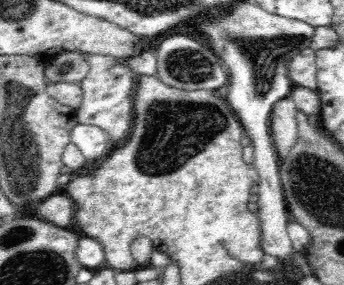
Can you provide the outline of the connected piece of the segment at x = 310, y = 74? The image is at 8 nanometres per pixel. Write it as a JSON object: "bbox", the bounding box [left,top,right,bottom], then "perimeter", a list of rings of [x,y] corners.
{"bbox":[288,47,319,93],"perimeter":[[[308,47],[288,61],[288,75],[294,85],[319,93],[318,50]]]}

